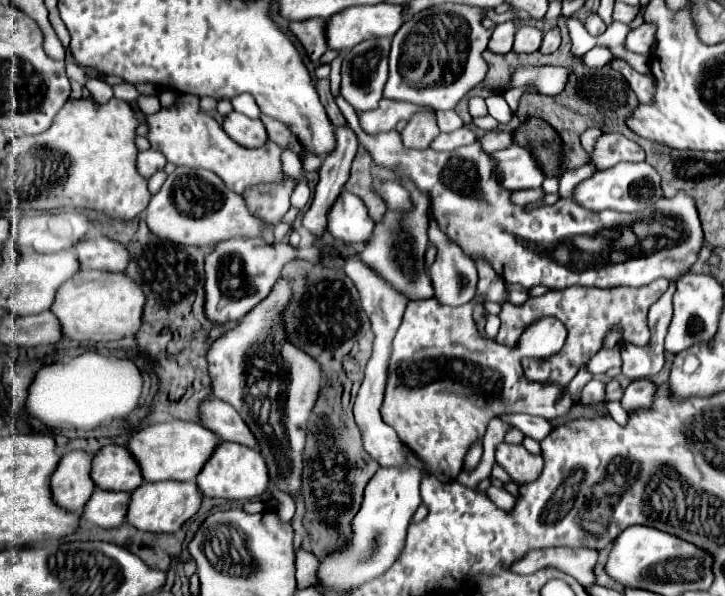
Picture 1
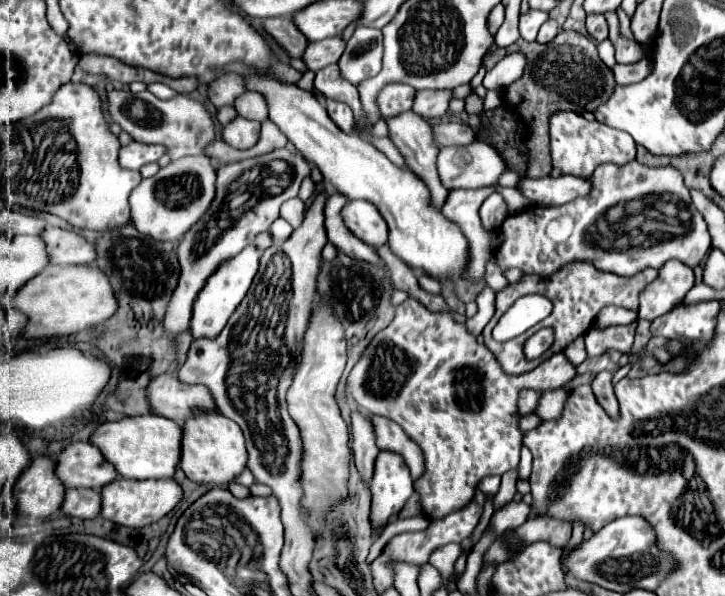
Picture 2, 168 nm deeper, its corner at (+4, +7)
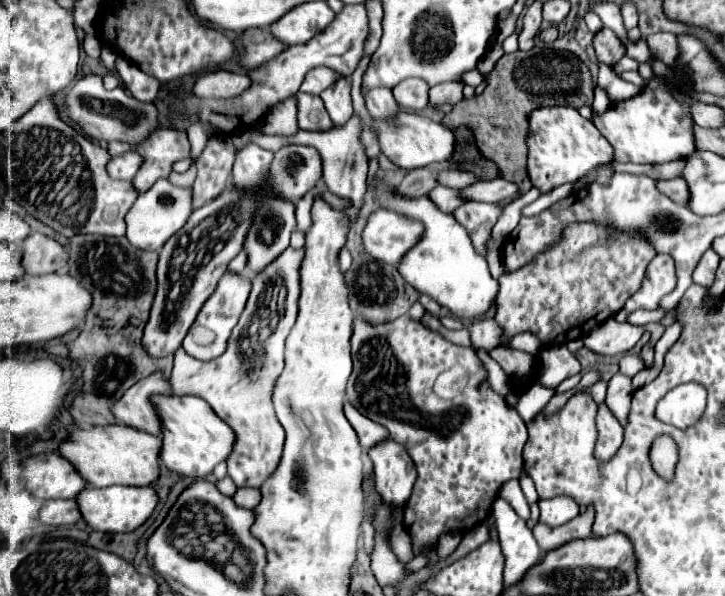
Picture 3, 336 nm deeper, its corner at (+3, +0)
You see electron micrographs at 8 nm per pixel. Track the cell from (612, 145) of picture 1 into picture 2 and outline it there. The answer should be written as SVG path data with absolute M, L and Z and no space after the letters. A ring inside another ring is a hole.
M561 111L551 117L549 125L551 135L551 159L553 167L559 167L563 173L571 175L591 175L603 163L625 165L635 159L637 145L633 137L625 131L617 131L599 121L587 121L583 115L573 111Z

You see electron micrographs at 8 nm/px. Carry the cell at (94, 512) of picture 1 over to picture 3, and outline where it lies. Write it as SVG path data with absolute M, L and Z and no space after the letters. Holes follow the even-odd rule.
M46 500L38 512L38 522L48 526L76 524L80 520L80 512L76 508L76 500Z

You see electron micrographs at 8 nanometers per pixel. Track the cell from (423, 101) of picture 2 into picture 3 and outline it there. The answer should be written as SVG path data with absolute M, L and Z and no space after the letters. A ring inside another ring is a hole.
M442 82L442 84L436 84L430 88L430 104L442 104L442 102L448 102L448 104L456 104L460 102L464 96L462 96L462 88L464 84L462 82Z

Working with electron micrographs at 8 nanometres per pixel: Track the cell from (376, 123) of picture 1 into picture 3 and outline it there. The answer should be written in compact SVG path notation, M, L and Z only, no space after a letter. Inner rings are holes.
M420 78L402 80L398 86L392 88L396 102L404 110L424 110L428 106L428 90L430 86Z

